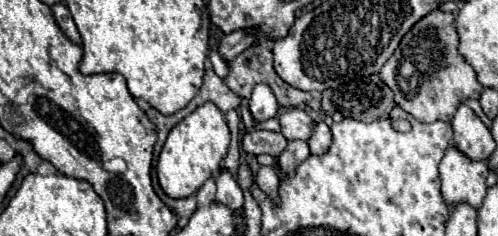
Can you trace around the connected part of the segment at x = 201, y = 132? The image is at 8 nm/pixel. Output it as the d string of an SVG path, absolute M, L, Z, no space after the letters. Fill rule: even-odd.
M212 102L198 106L168 134L168 140L160 152L156 166L160 188L170 198L188 198L196 194L196 190L220 168L220 162L228 152L228 144L230 144L230 130L224 120L224 114Z

